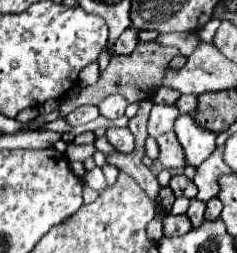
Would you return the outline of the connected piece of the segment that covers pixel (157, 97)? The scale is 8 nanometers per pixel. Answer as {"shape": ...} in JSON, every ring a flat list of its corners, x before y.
{"shape":[[157,89,153,95,155,103,175,103,179,99,177,91,169,91,169,89]]}

